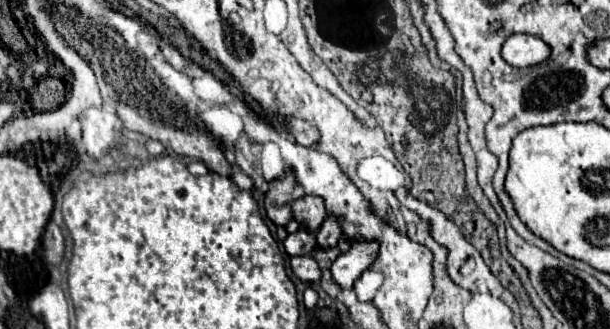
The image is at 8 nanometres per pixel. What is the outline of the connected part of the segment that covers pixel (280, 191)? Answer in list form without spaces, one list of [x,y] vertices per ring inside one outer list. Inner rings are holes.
[[[286,173],[284,179],[278,181],[270,181],[270,189],[266,193],[264,199],[264,209],[270,221],[274,221],[276,225],[286,225],[292,219],[292,211],[290,211],[290,203],[292,203],[292,191],[294,191],[294,173]]]

